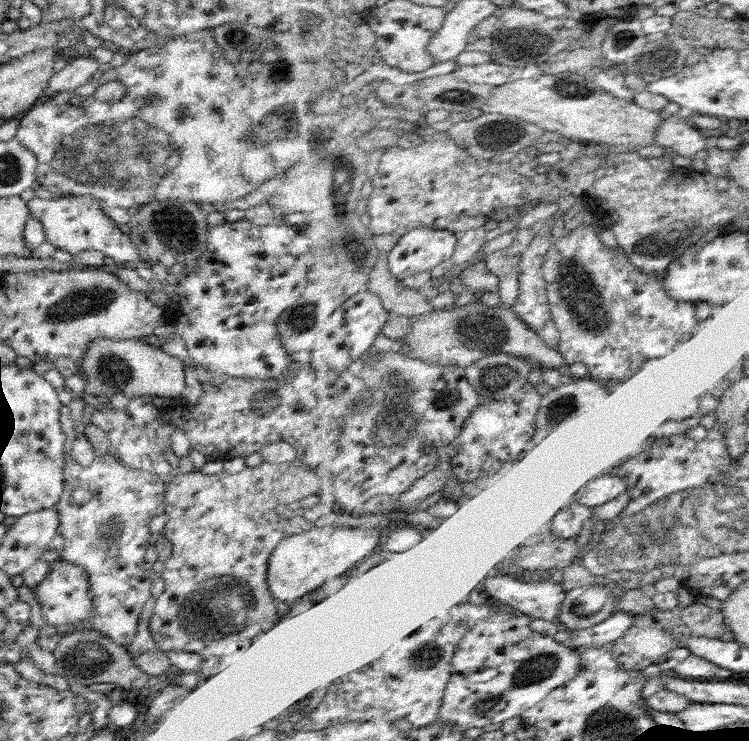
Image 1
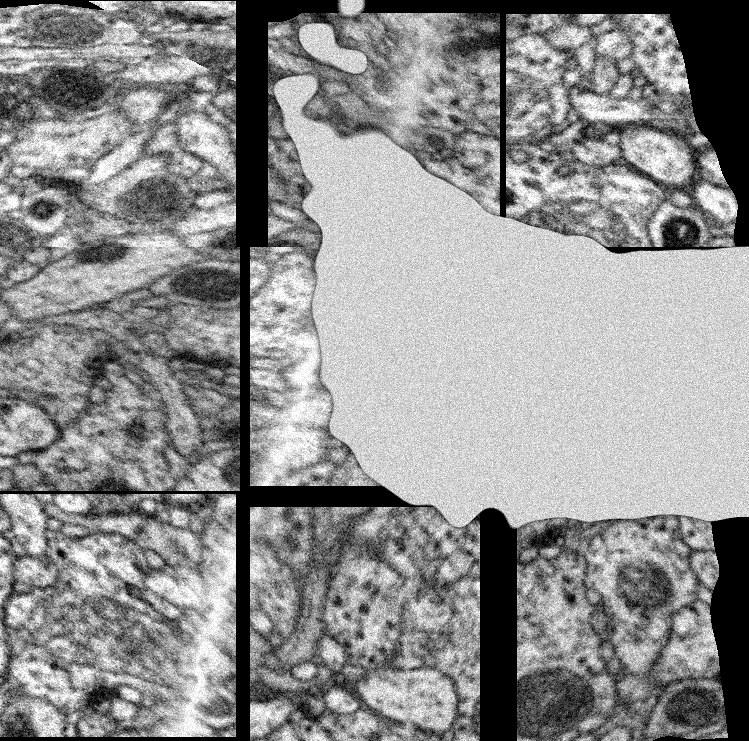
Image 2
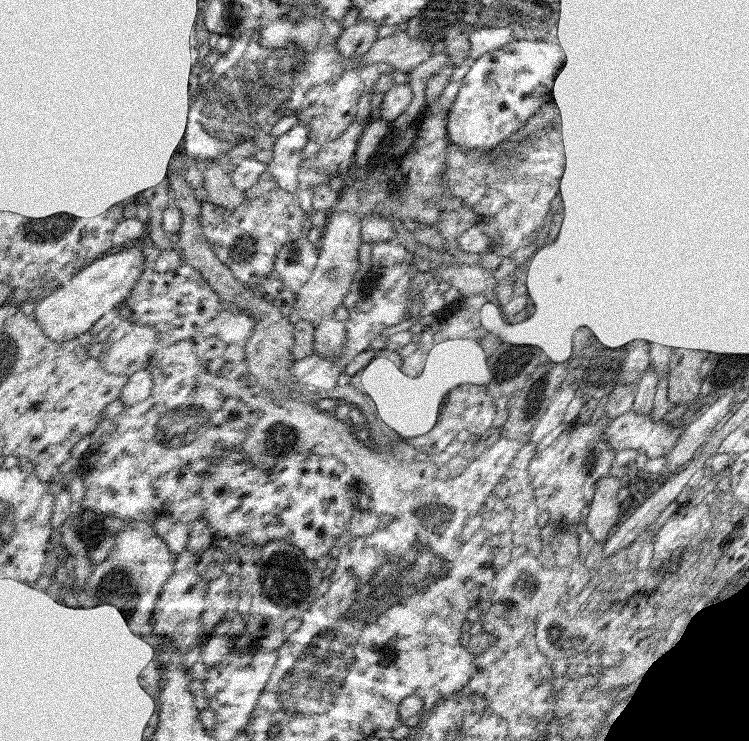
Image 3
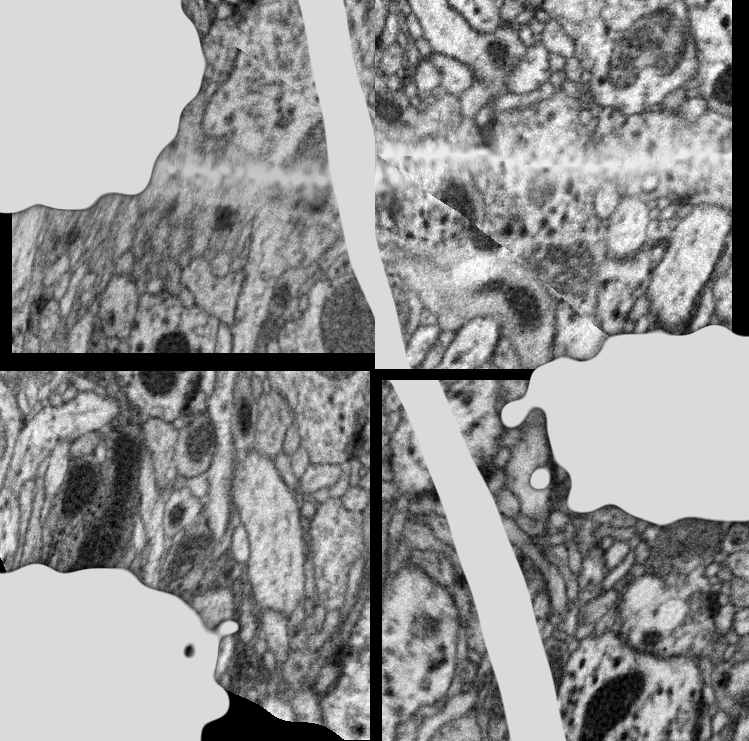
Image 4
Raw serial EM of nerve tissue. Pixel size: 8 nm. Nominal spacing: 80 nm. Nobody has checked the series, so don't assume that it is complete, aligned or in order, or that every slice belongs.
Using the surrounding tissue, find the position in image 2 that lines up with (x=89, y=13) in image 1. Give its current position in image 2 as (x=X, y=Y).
(x=565, y=100)

